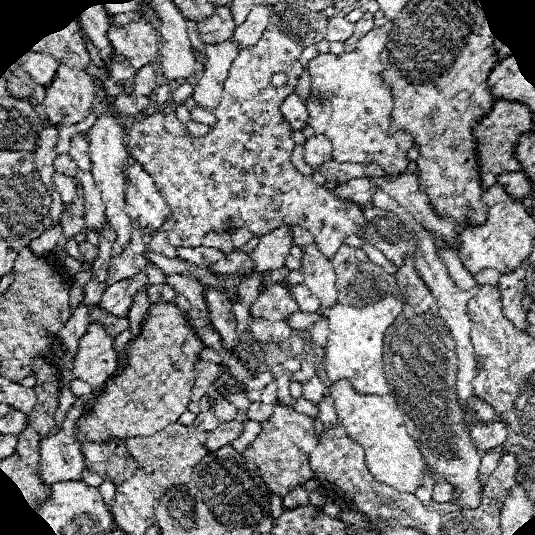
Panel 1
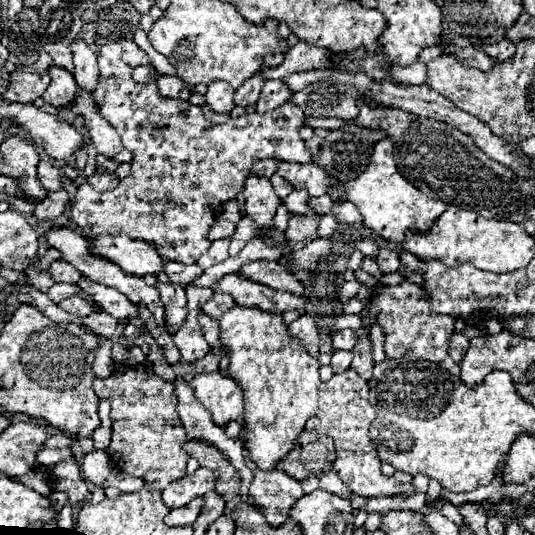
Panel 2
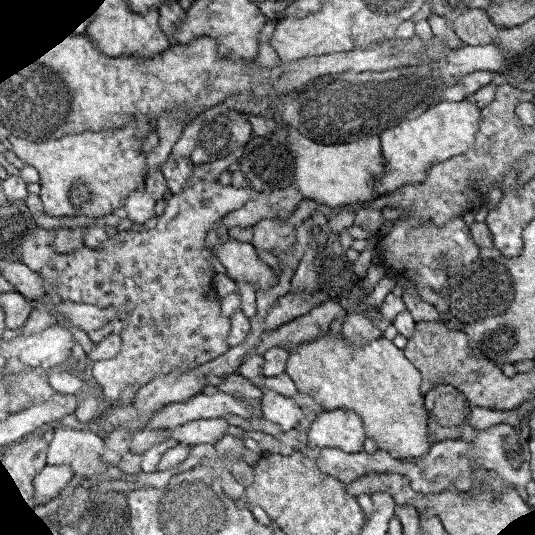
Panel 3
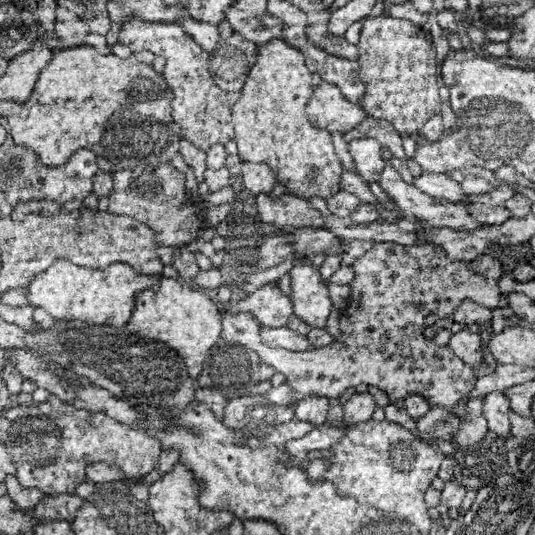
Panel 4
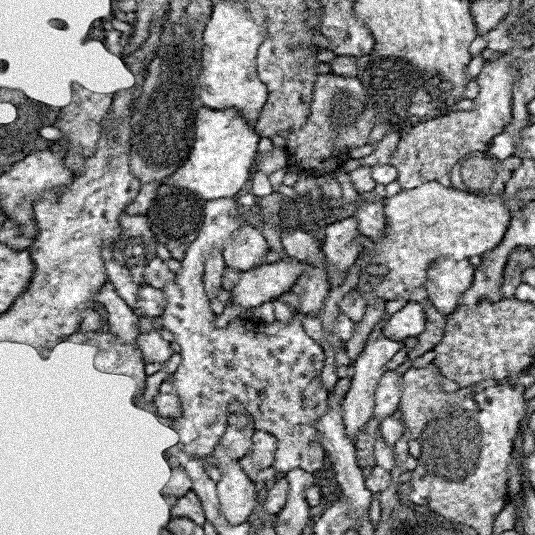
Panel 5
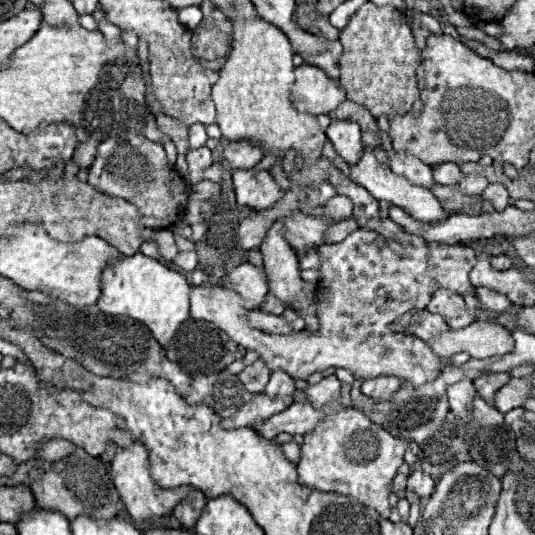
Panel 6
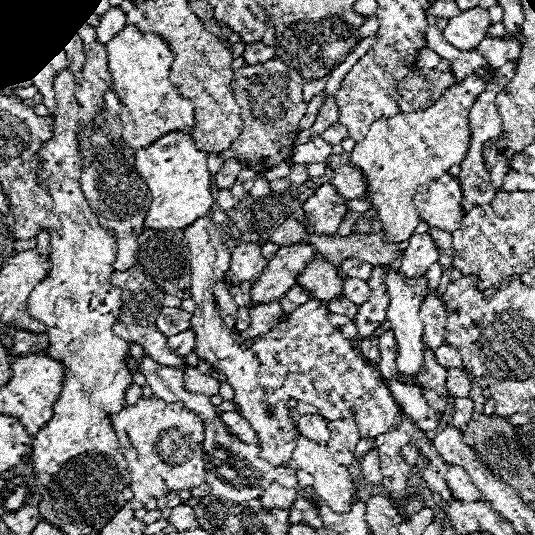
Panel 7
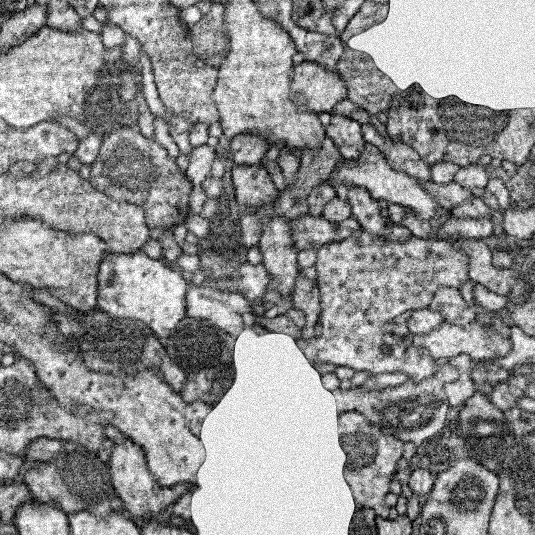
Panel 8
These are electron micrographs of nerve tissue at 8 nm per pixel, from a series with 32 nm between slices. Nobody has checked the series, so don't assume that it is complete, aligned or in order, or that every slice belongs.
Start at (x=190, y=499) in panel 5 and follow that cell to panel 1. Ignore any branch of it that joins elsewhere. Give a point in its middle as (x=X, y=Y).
(x=217, y=27)

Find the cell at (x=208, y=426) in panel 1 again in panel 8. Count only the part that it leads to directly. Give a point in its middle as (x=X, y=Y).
(x=200, y=132)

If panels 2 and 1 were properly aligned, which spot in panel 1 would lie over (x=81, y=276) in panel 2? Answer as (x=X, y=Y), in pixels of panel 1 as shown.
(x=91, y=173)

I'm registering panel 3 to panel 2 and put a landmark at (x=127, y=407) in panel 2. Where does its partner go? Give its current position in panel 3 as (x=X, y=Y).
(x=276, y=499)

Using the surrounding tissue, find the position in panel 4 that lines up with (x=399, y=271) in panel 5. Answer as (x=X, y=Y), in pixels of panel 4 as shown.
(x=315, y=155)

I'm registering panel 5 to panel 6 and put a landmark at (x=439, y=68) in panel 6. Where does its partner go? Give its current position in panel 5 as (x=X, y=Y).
(x=494, y=401)

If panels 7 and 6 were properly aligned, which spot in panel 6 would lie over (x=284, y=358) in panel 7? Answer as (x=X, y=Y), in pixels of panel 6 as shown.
(x=351, y=307)

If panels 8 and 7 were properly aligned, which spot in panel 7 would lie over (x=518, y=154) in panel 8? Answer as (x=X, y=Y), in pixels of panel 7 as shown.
(x=506, y=405)

